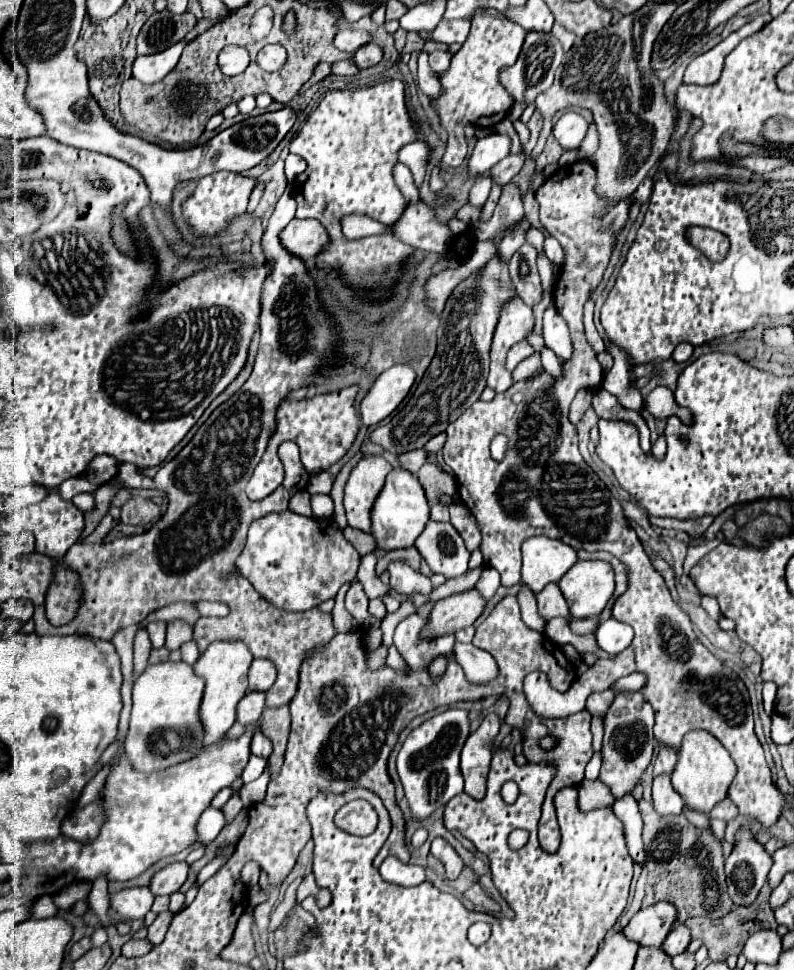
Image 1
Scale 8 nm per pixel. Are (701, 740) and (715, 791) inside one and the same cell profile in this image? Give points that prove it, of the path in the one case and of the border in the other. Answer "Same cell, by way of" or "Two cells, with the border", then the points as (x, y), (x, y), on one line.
Same cell, by way of (709, 749)

